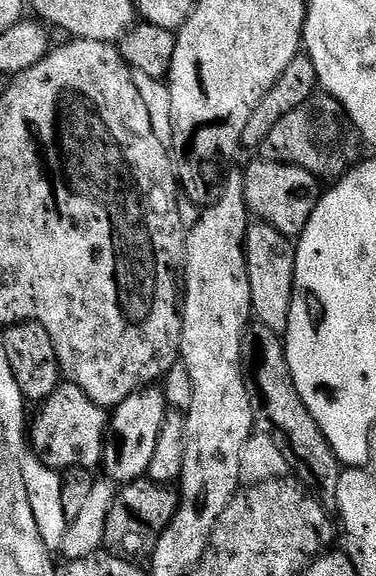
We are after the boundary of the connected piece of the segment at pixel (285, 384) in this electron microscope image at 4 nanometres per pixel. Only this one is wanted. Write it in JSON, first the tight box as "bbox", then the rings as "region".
{"bbox":[241,326,341,500],"region":[[[248,326],[241,345],[241,369],[245,389],[251,398],[255,431],[265,437],[273,437],[277,449],[285,453],[285,461],[294,478],[313,489],[320,499],[334,500],[341,464],[325,433],[321,433],[317,421],[313,421],[313,413],[305,409],[301,393],[297,393],[284,340],[273,334],[268,327]]]}

